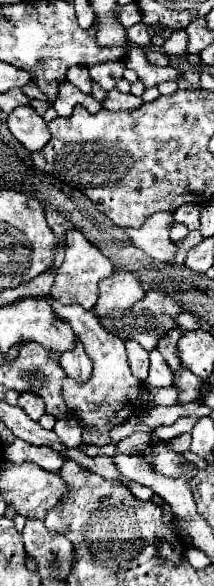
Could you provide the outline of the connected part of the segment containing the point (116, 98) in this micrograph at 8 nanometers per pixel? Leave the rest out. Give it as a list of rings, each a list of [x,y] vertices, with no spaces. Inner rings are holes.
[[[113,88],[111,92],[107,92],[103,108],[107,108],[107,110],[135,110],[141,104],[143,104],[143,100],[139,96],[133,96],[131,92],[123,94],[123,92]]]

